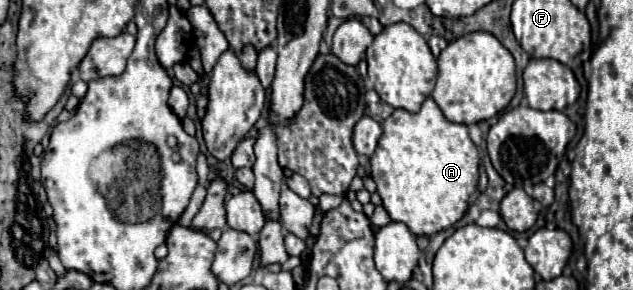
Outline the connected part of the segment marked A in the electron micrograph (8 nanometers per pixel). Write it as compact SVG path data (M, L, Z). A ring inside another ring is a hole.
M427 97L417 113L395 109L383 123L383 135L371 155L371 177L377 183L377 193L383 199L383 207L393 221L403 221L413 235L435 235L453 223L457 223L467 207L479 181L479 151L469 137L467 125L447 121L439 105Z

